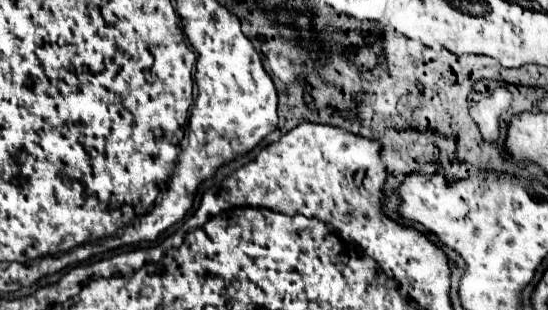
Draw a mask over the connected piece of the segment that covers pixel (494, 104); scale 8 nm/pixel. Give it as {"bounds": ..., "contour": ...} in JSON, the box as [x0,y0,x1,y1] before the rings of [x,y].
{"bounds":[471,87,511,141],"contour":[[[505,87],[495,89],[495,93],[487,99],[481,99],[473,109],[471,117],[479,125],[485,141],[495,141],[499,133],[499,115],[509,107],[511,93]]]}

